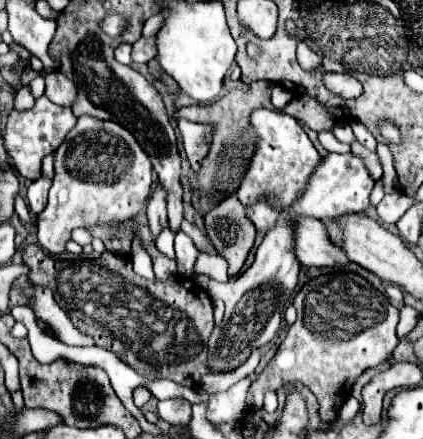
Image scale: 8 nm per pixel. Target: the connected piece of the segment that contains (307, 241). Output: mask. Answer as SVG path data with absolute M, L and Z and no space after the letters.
M311 217L297 223L295 253L305 267L337 267L351 263L345 249L331 243L327 227Z

